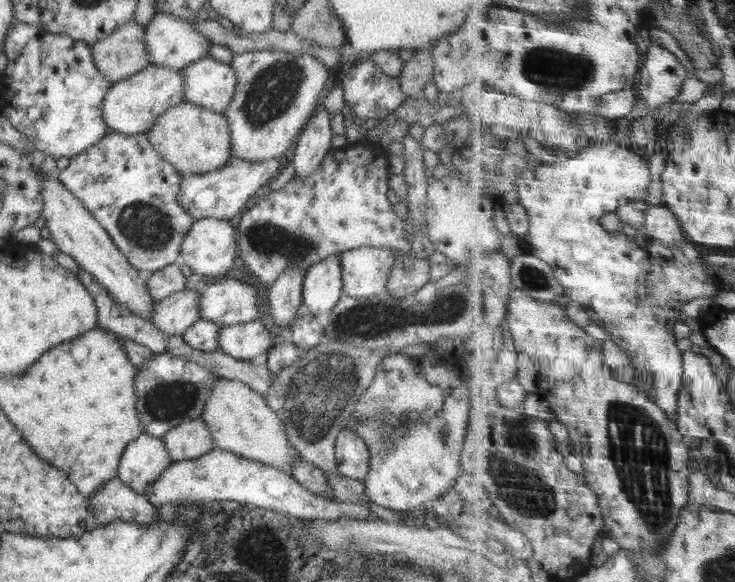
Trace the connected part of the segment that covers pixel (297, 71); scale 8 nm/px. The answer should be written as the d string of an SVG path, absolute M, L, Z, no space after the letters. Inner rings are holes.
M274 49L234 55L230 65L235 69L237 83L234 100L222 113L230 129L233 157L262 162L283 156L321 105L329 68L310 55L296 57Z

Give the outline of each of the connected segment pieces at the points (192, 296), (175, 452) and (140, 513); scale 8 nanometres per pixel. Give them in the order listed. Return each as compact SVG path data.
M194 287L173 292L163 300L156 301L150 323L162 333L182 335L191 324L200 320L200 295Z
M201 419L182 421L162 437L172 461L195 459L216 449L209 428Z
M118 478L106 481L88 499L94 518L100 524L120 520L149 525L162 520L156 506L145 495L134 492Z

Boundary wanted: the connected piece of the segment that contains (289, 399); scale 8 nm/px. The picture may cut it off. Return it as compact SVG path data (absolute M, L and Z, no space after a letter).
M326 337L322 342L314 348L307 350L298 360L295 360L292 366L280 370L278 374L274 374L272 384L270 384L268 392L265 394L266 404L278 415L282 421L286 431L286 439L290 441L290 445L298 451L302 460L313 464L316 468L328 472L331 478L331 487L334 489L336 501L340 502L358 502L361 500L362 494L365 493L363 483L359 480L346 477L338 472L335 461L335 444L340 429L347 426L354 410L354 405L358 402L362 393L372 385L372 380L376 374L376 368L380 361L388 355L394 353L402 353L406 356L412 356L417 359L420 354L430 350L430 346L426 344L408 345L402 351L392 351L388 347L384 349L370 351L368 348L352 346L348 343L340 341L332 341Z

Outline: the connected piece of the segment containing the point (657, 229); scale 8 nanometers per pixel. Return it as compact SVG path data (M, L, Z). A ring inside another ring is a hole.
M668 206L646 211L646 232L649 238L658 239L666 246L676 246L689 240L676 213Z

